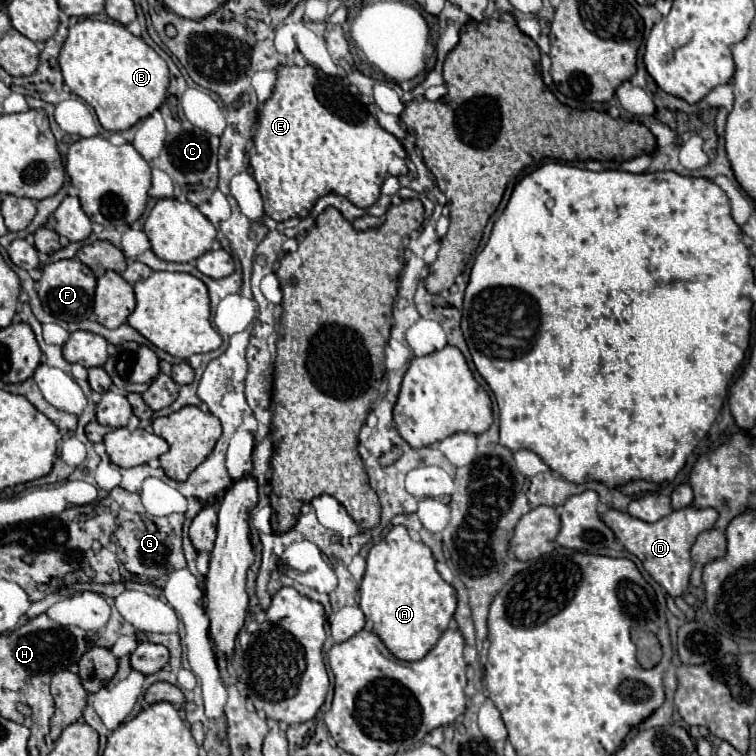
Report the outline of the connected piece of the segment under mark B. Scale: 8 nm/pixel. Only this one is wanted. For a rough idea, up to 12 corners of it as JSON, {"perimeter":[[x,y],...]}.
{"perimeter":[[78,20],[58,62],[106,130],[166,100],[166,62],[118,22]]}

